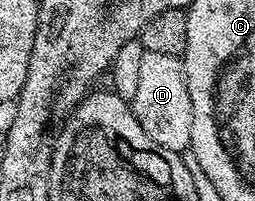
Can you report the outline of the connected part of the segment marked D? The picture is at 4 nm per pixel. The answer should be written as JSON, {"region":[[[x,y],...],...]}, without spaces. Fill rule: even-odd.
{"region":[[[146,50],[142,56],[138,88],[132,101],[132,115],[142,124],[142,132],[170,152],[183,155],[192,145],[190,128],[194,128],[194,108],[186,88],[186,66],[180,58]]]}

